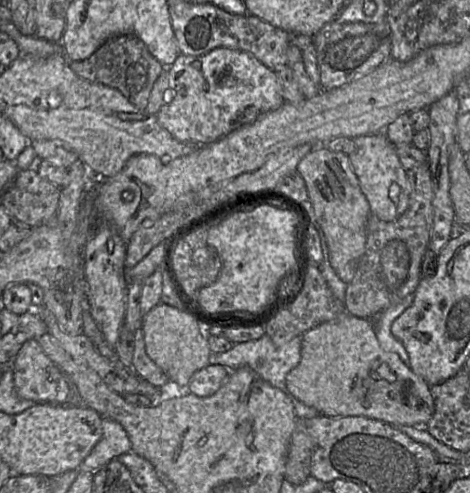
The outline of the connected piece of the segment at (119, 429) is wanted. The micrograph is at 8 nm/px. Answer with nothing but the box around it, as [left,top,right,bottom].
[79,418,131,473]

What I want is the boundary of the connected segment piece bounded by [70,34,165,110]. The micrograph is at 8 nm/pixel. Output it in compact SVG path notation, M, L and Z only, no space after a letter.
M117 35L106 40L89 58L70 61L70 68L81 78L118 90L130 103L145 110L151 89L164 71L164 66L135 35Z

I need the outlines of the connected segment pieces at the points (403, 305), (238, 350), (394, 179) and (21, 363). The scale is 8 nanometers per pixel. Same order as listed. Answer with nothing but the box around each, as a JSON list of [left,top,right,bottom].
[[365,293,414,365],[210,334,320,419],[349,132,410,222],[12,338,70,404]]

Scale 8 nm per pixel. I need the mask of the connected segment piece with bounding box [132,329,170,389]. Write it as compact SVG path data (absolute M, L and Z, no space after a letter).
M139 329L134 332L134 337L135 348L132 360L132 369L152 385L161 389L170 389L168 376L147 355L143 330Z

